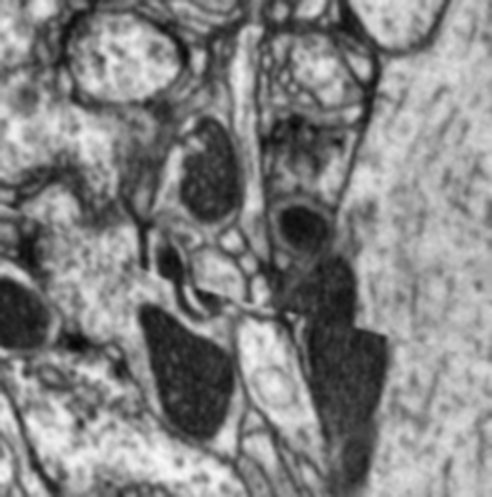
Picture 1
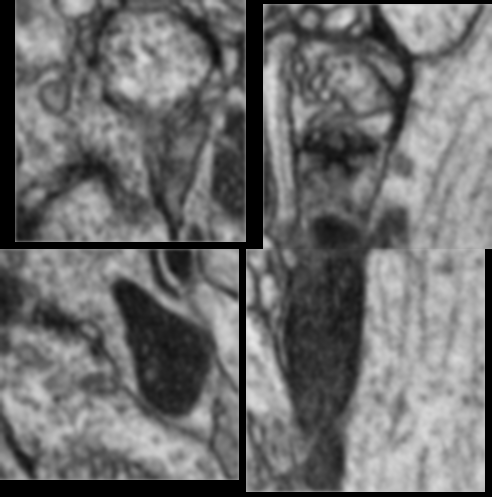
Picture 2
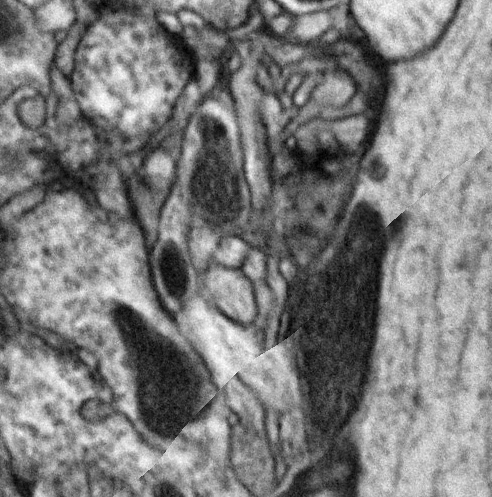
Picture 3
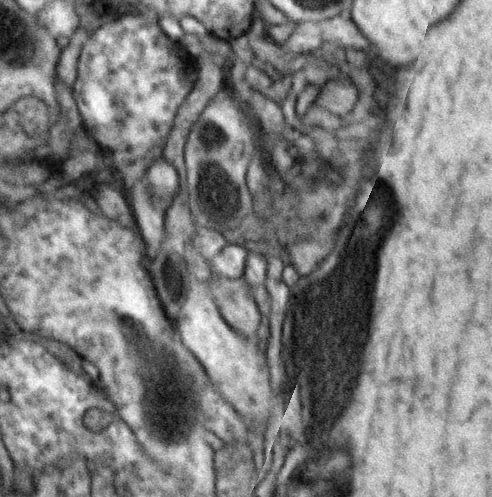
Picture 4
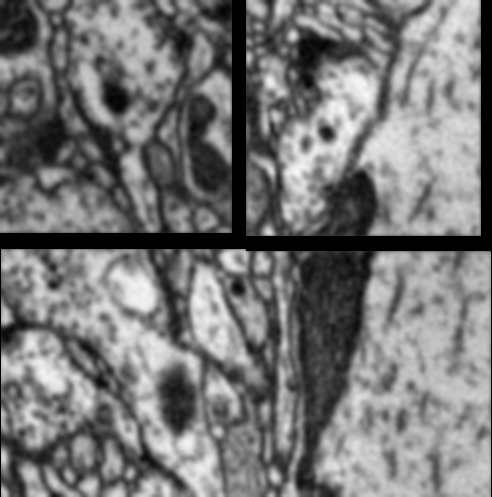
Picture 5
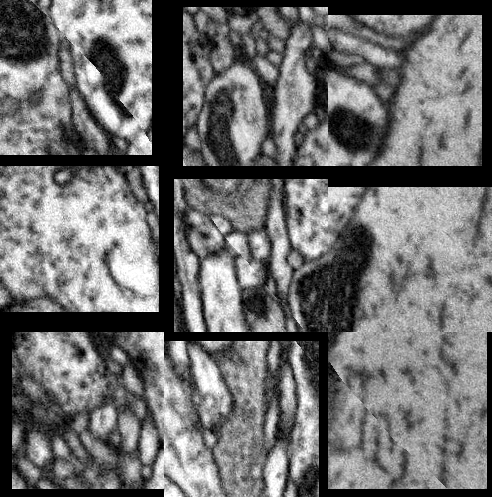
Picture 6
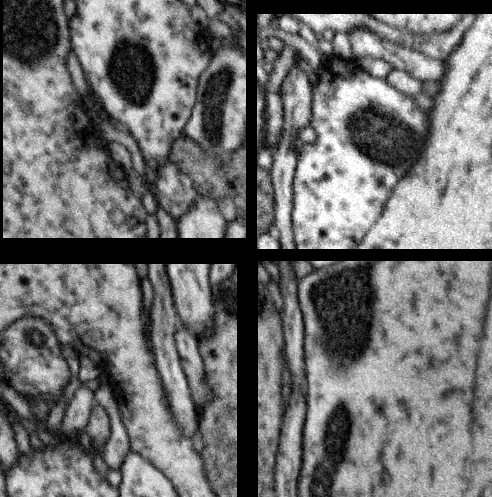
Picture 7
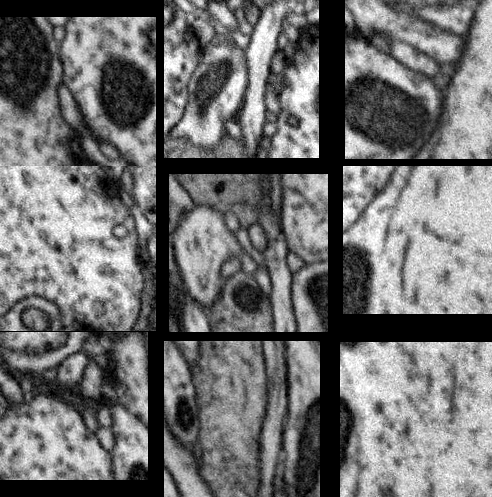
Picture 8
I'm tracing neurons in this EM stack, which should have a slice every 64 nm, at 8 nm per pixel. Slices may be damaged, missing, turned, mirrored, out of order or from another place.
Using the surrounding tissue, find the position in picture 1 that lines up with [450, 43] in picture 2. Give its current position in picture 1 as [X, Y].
[418, 34]

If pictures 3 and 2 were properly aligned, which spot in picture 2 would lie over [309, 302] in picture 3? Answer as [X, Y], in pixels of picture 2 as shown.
[311, 288]

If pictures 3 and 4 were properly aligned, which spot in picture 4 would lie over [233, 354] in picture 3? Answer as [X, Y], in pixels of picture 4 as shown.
[235, 363]

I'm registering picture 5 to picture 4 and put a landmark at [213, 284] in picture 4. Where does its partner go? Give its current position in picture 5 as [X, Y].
[223, 279]

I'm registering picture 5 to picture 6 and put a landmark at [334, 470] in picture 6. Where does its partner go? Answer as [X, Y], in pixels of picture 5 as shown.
[328, 458]

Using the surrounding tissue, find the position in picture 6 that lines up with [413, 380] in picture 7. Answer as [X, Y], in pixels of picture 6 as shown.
[386, 349]

